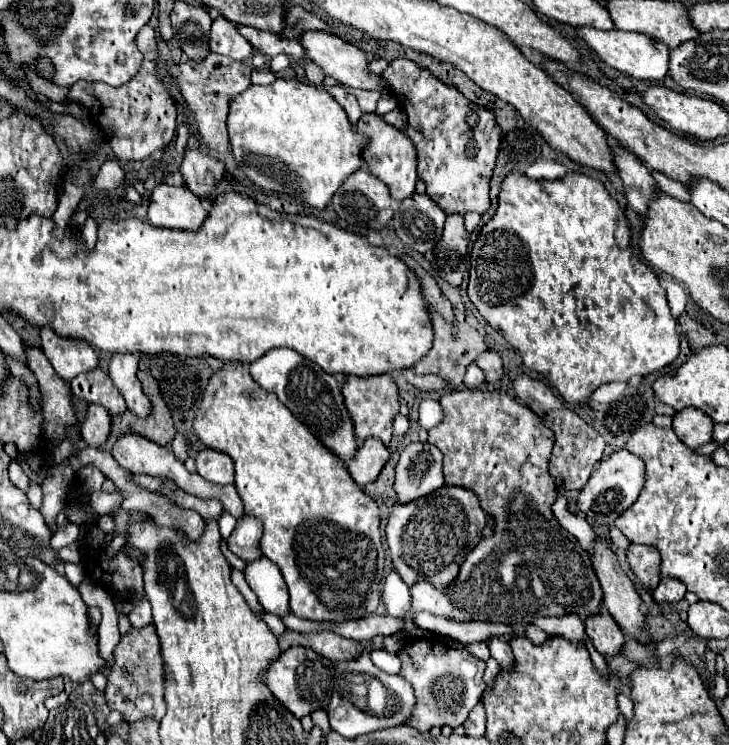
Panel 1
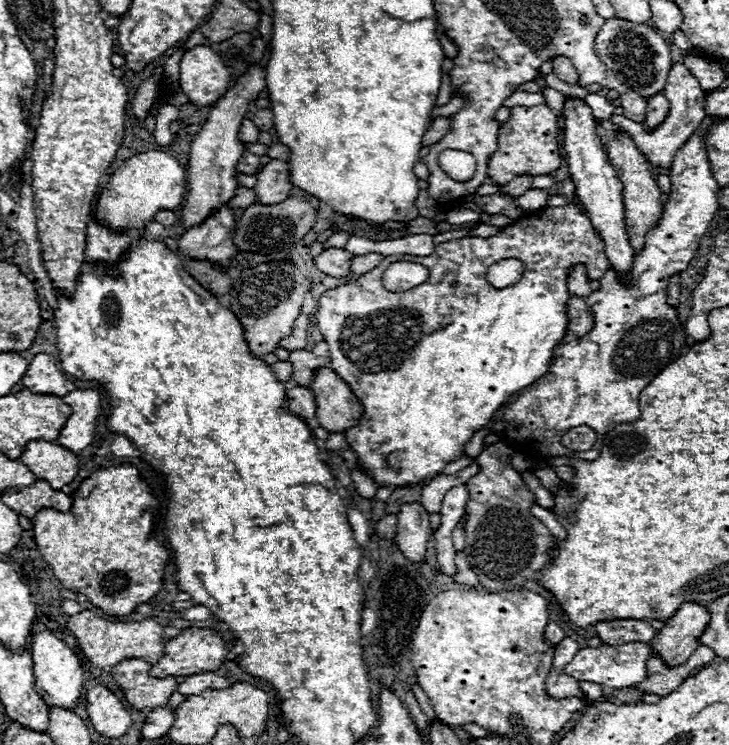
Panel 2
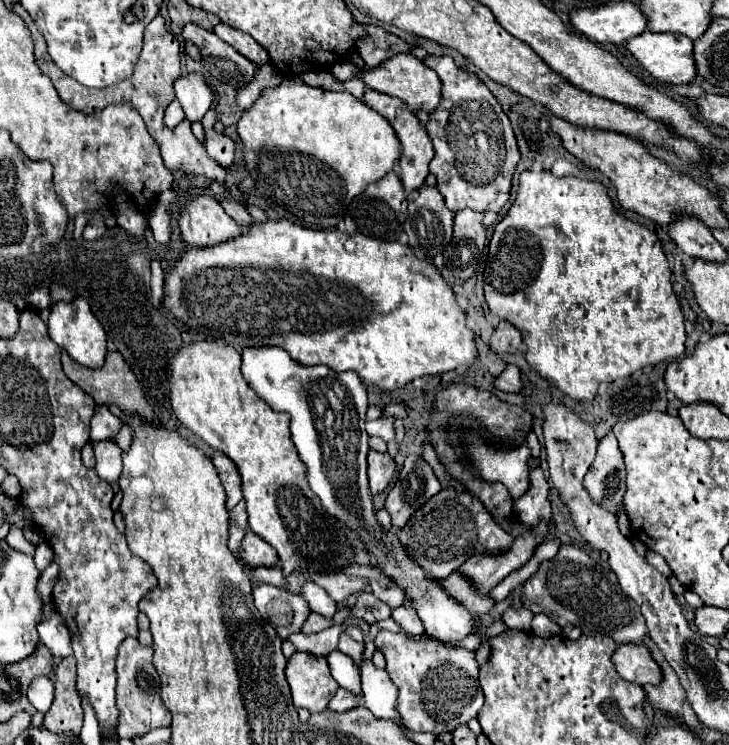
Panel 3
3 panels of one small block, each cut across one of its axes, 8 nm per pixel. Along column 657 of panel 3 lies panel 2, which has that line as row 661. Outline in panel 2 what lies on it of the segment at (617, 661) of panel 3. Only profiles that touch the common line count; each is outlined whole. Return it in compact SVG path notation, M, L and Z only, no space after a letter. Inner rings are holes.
M682 604L676 616L664 622L664 628L656 632L652 648L656 656L668 666L674 668L684 664L698 646L698 638L704 632L710 616L700 604Z

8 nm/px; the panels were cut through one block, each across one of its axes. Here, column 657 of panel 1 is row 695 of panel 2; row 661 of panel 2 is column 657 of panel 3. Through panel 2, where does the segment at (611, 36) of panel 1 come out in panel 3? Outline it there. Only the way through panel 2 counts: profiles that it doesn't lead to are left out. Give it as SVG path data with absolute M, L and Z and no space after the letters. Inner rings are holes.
M646 30L640 36L632 38L626 44L626 48L660 82L668 82L668 84L690 84L698 76L698 72L694 70L692 40L688 36L678 36L678 34L672 34L672 32L656 34L656 32Z

